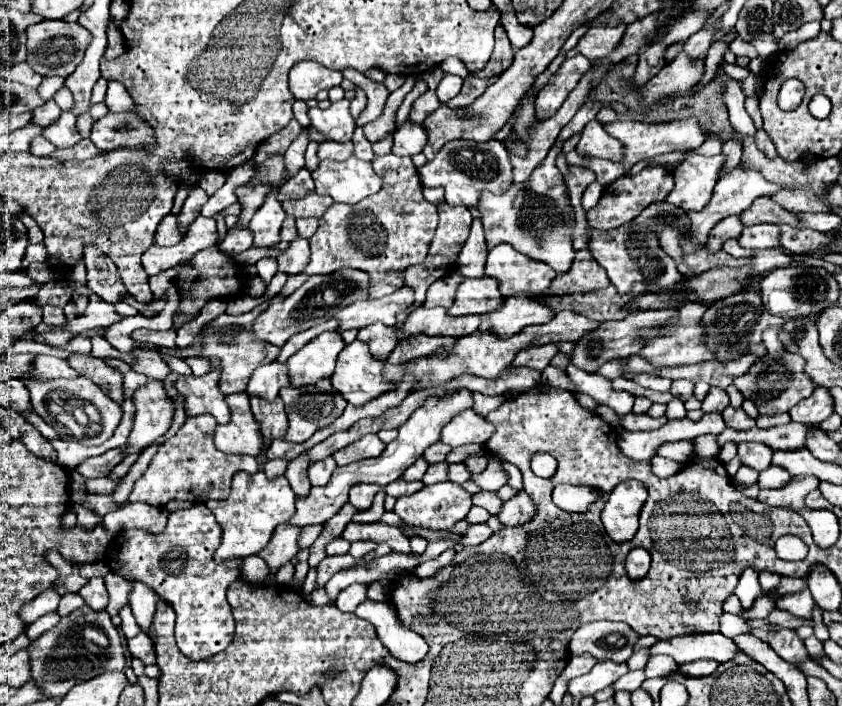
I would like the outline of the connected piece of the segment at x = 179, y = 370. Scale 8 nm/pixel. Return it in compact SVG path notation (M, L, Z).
M167 356L167 366L169 366L175 374L191 376L191 368L185 364L185 360L179 360L179 358L173 358L173 356Z

